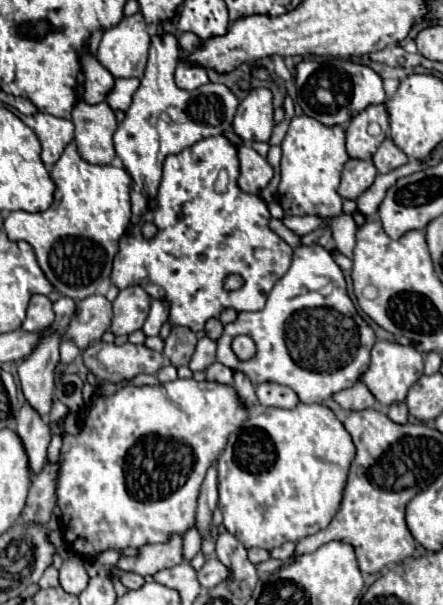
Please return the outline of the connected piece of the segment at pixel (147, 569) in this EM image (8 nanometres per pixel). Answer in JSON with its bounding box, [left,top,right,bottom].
[113,535,183,575]

